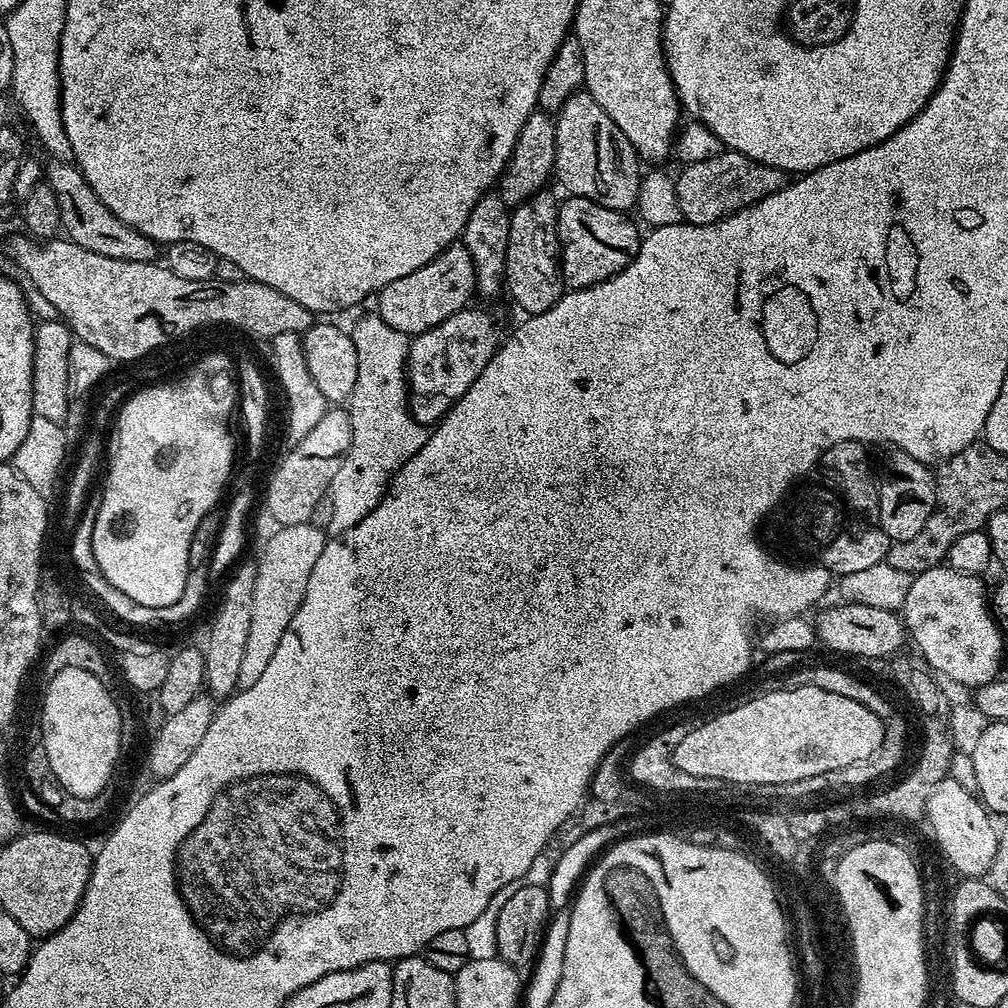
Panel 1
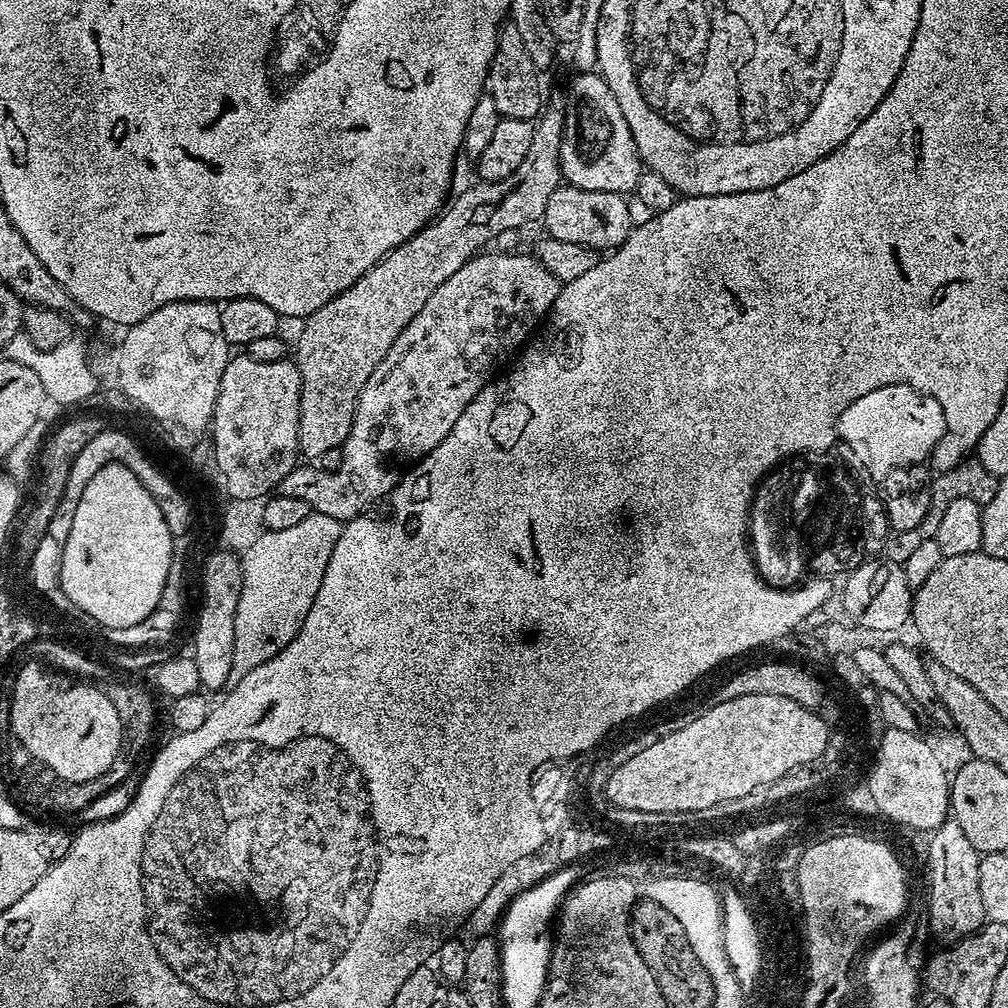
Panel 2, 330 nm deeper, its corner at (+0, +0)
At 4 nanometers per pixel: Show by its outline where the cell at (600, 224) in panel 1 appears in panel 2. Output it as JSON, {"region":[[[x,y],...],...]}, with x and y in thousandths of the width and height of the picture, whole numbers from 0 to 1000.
{"region":[[[557,185],[546,192],[538,219],[544,225],[543,233],[558,240],[571,240],[573,244],[585,244],[592,248],[614,246],[628,224],[625,220],[623,199],[613,190],[590,190],[566,185]]]}

